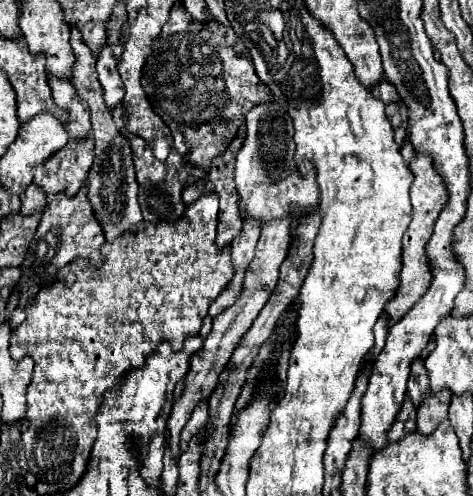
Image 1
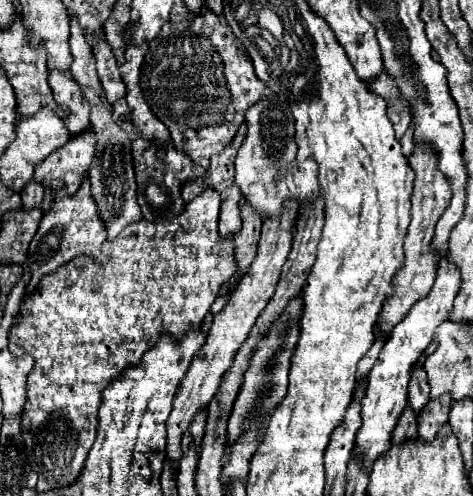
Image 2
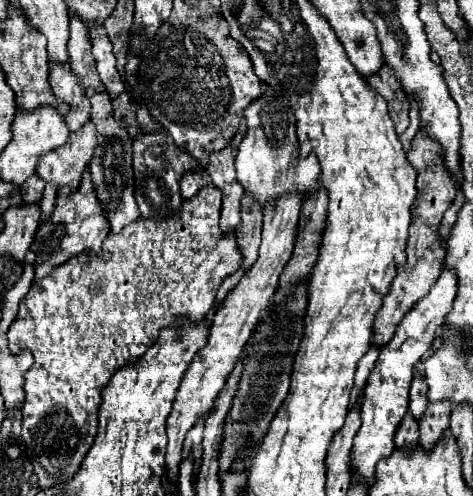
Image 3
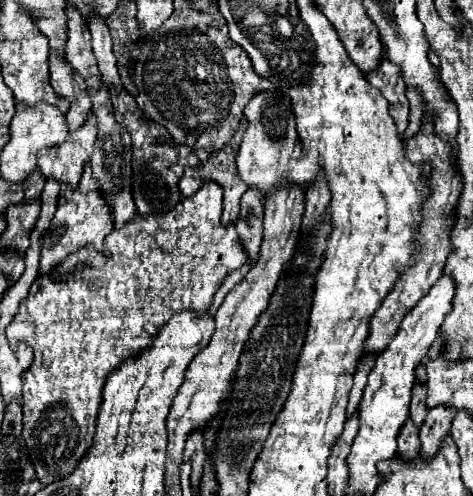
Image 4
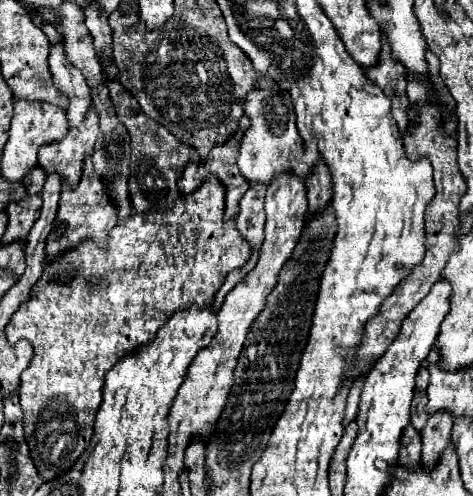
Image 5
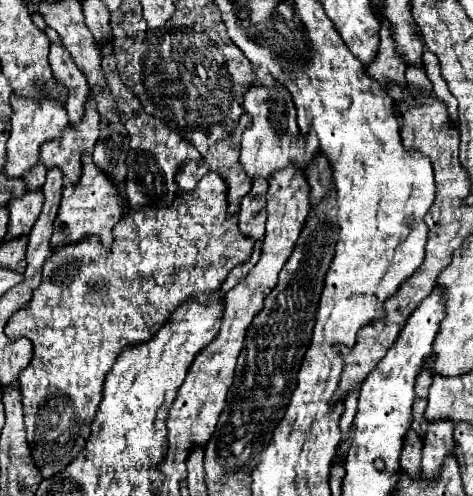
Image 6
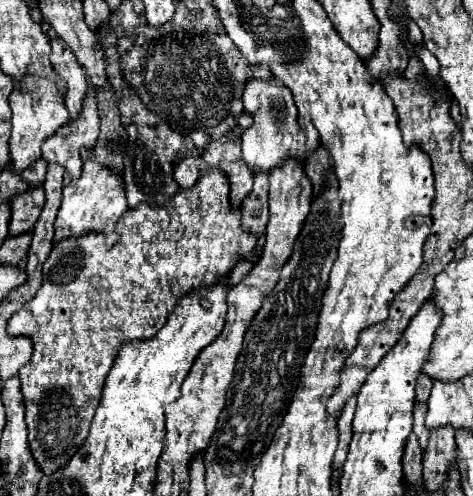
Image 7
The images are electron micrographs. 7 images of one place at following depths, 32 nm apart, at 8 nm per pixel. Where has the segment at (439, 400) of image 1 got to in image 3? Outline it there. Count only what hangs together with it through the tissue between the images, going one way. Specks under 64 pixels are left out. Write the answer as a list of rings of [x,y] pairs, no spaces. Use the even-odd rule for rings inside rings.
[[[446,400],[440,404],[430,404],[424,418],[420,420],[420,446],[424,450],[432,450],[436,442],[442,438],[444,430],[450,426],[450,414],[454,410],[454,404],[448,404]]]

